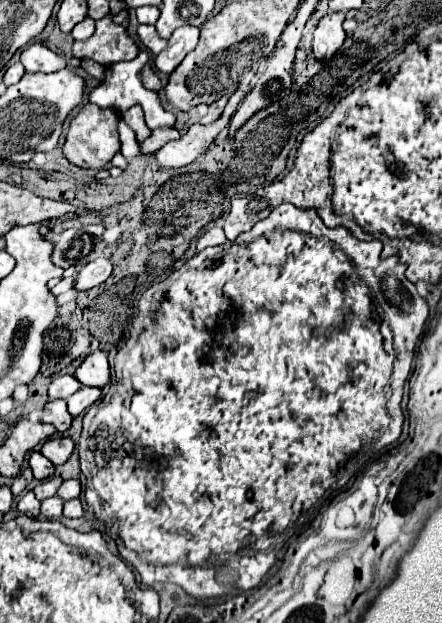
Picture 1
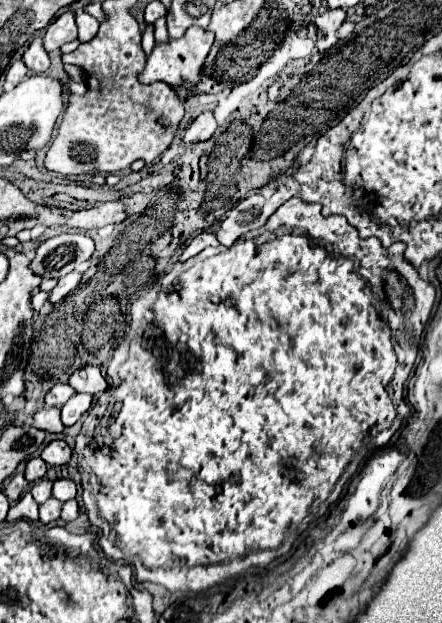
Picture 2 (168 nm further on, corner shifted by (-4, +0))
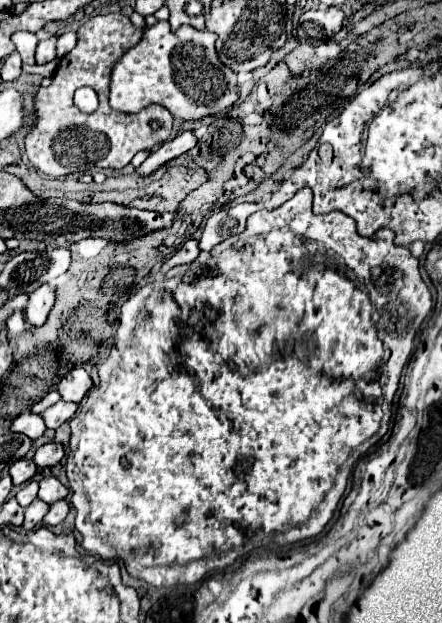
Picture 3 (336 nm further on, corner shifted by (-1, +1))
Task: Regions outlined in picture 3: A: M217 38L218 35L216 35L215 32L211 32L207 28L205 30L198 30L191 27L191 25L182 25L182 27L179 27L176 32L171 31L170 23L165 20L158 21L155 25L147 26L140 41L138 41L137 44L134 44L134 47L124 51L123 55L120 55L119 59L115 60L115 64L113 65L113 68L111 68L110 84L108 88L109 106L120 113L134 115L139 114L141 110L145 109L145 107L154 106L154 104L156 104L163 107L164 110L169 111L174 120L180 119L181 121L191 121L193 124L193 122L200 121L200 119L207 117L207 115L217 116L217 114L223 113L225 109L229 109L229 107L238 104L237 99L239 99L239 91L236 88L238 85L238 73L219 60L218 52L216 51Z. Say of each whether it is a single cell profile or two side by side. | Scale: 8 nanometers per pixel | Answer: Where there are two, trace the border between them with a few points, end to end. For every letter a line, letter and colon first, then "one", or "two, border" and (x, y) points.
A: one

